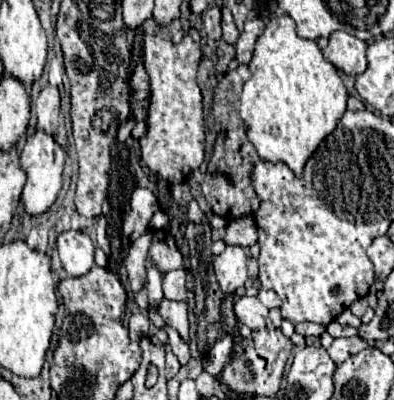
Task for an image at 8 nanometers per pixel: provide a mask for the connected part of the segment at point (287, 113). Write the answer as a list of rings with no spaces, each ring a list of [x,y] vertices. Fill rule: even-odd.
[[[289,16],[271,18],[265,32],[257,38],[253,60],[249,62],[251,78],[241,94],[241,118],[247,126],[247,138],[253,142],[261,160],[287,164],[297,178],[301,178],[305,162],[319,148],[319,144],[335,130],[337,122],[347,110],[347,90],[337,74],[337,68],[325,62],[317,42],[297,36],[295,22]]]

